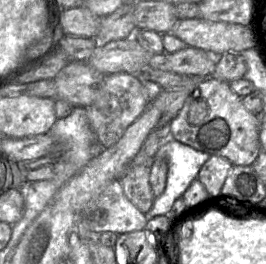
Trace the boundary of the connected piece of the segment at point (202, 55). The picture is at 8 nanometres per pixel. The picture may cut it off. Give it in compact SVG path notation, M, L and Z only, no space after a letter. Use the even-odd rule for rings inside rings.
M187 46L167 55L168 71L189 76L211 77L216 69L216 57L205 50Z

